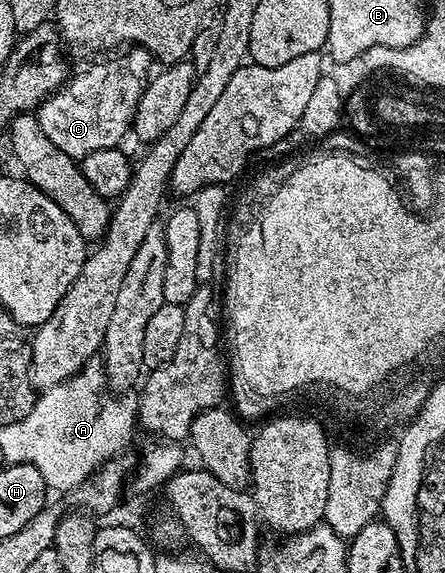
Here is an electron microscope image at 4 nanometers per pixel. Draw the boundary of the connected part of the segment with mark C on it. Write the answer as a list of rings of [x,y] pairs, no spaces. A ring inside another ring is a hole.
[[[131,47],[127,56],[114,54],[103,64],[94,64],[75,80],[67,79],[58,91],[46,97],[36,109],[40,130],[48,134],[48,142],[60,146],[64,154],[81,158],[92,150],[119,147],[126,132],[131,131],[136,106],[142,97],[142,89],[148,83],[152,57],[144,48]]]

